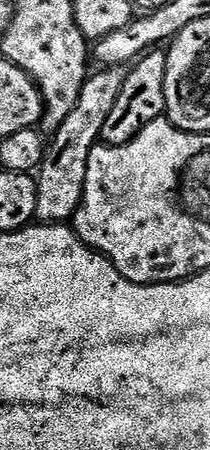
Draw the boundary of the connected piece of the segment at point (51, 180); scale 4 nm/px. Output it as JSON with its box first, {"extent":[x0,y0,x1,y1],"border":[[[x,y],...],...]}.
{"extent":[35,66,126,224],"border":[[[119,66],[101,68],[90,73],[83,84],[83,92],[79,92],[79,100],[75,100],[75,108],[71,108],[71,116],[67,116],[67,120],[63,120],[57,133],[52,135],[45,157],[42,158],[35,174],[37,180],[35,212],[38,223],[65,224],[75,216],[83,200],[83,184],[87,180],[87,160],[94,146],[98,145],[103,132],[103,123],[107,121],[111,108],[115,108],[119,92],[123,92],[125,75],[126,71]]]}

